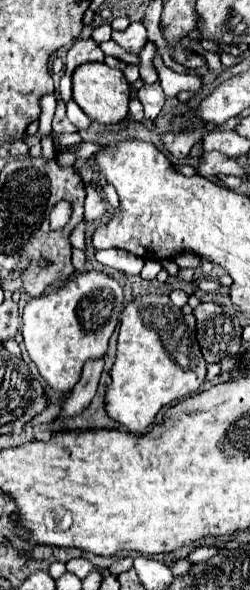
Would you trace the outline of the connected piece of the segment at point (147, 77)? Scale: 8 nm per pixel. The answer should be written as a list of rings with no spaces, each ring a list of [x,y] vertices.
[[[148,42],[140,52],[140,78],[144,80],[144,84],[154,84],[158,80],[156,68],[152,64],[152,54],[154,54],[154,44]]]

